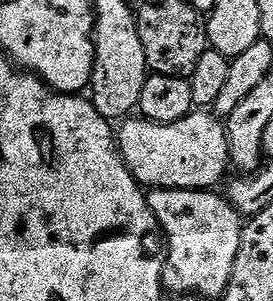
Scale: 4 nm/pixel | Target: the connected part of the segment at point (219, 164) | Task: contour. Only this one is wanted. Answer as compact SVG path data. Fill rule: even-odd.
M194 111L183 119L179 119L179 123L170 125L160 125L144 119L133 120L126 120L120 126L122 129L119 129L119 148L121 158L125 160L125 166L132 171L138 185L149 189L209 191L217 187L221 180L222 182L226 180L225 172L230 172L231 162L229 160L229 136L225 133L222 118L209 111Z

